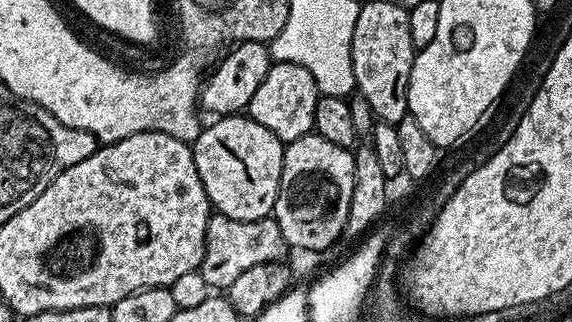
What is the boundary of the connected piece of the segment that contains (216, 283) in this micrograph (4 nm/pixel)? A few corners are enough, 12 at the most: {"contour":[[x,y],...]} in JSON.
{"contour":[[209,215],[199,266],[226,290],[250,266],[285,259],[272,216]]}

